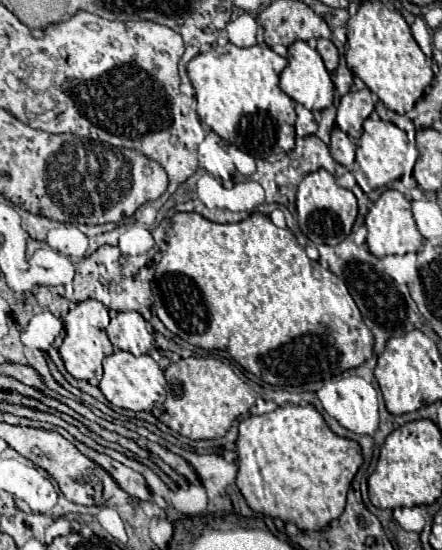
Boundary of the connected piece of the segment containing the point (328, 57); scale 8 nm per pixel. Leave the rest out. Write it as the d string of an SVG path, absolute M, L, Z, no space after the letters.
M318 38L318 46L316 46L316 50L320 52L320 56L322 56L324 66L328 68L328 72L334 72L336 66L338 66L338 50L336 50L336 46L332 44L332 40Z

